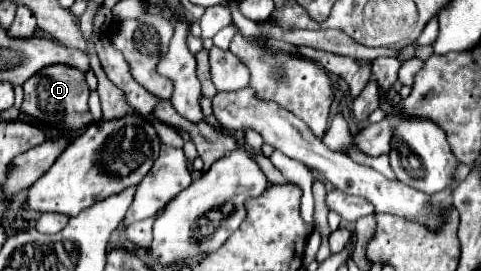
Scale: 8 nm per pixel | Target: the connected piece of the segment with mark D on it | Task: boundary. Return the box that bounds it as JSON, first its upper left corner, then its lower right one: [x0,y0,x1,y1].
[21,65,93,131]

